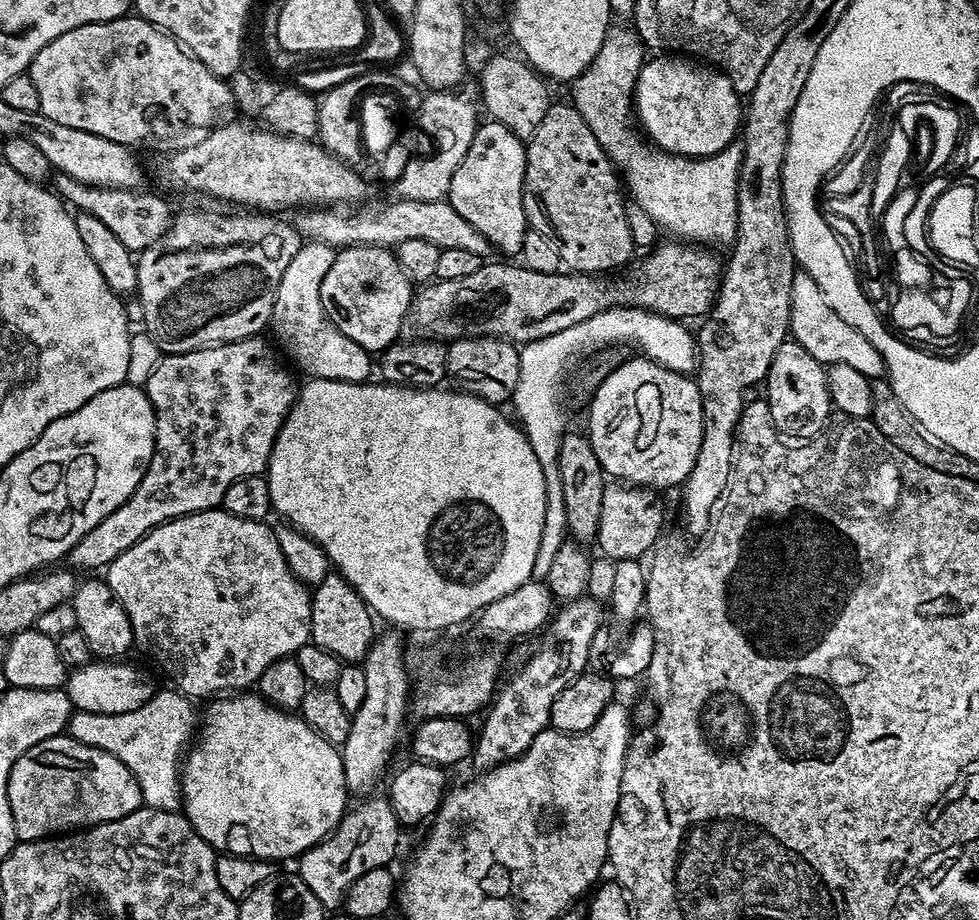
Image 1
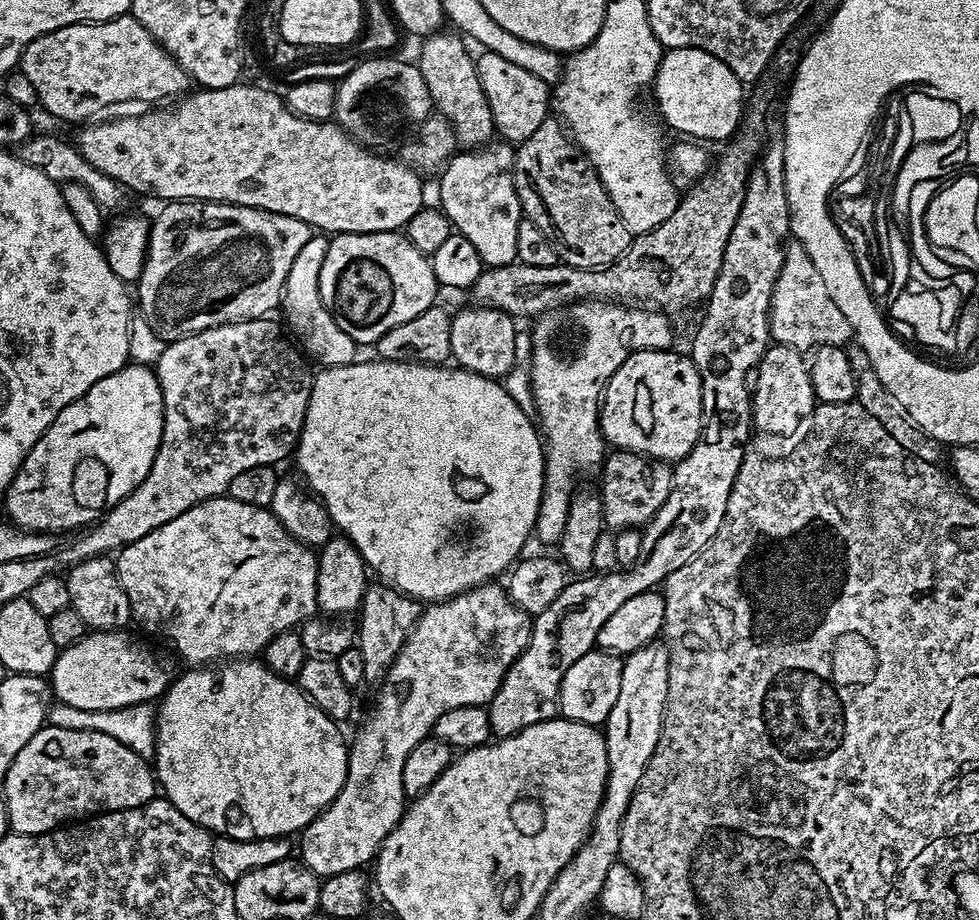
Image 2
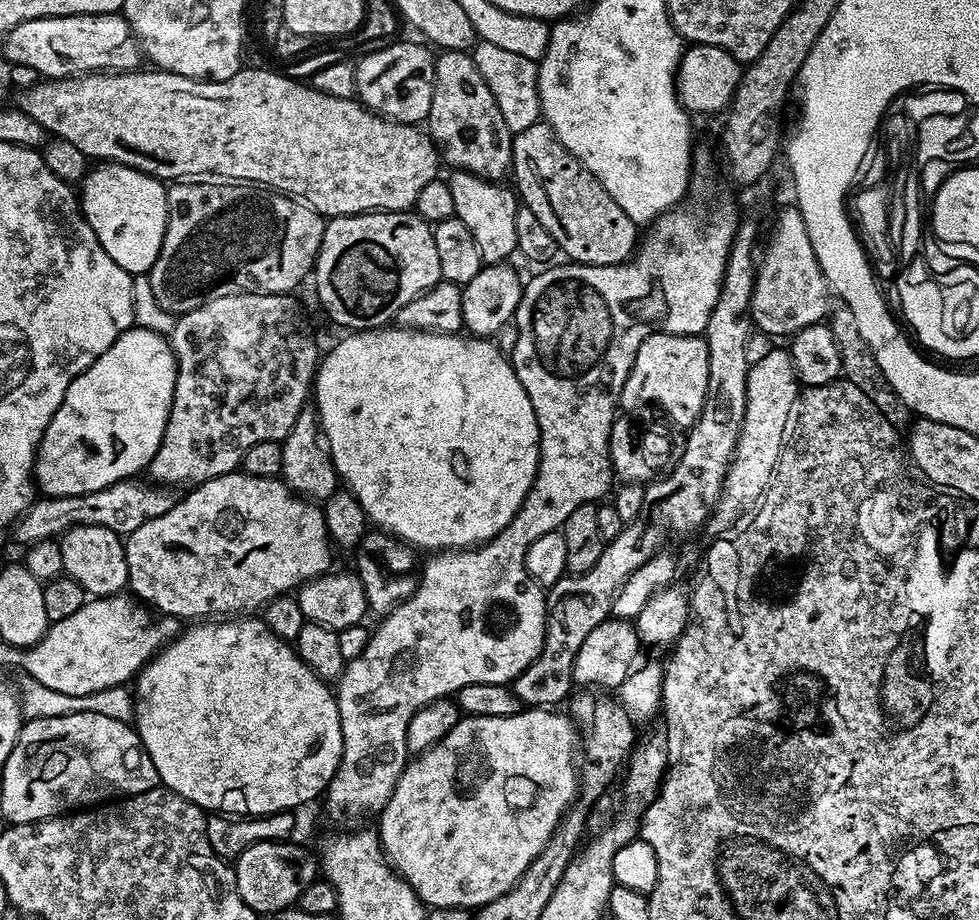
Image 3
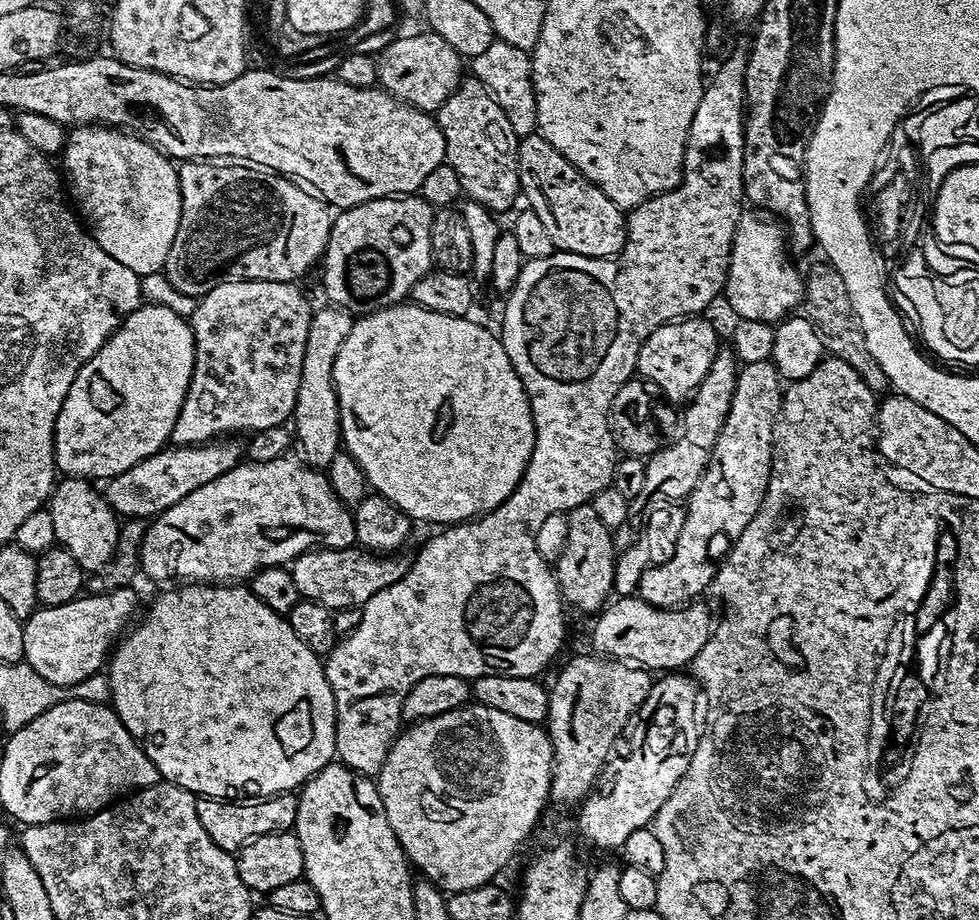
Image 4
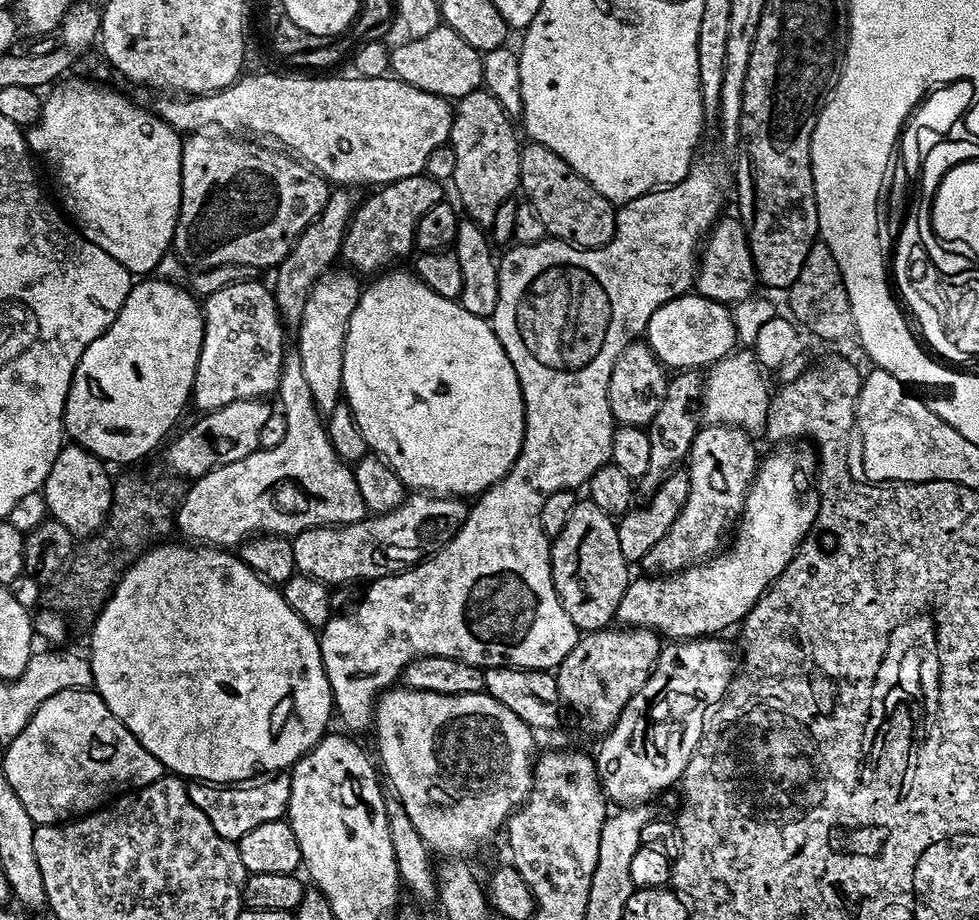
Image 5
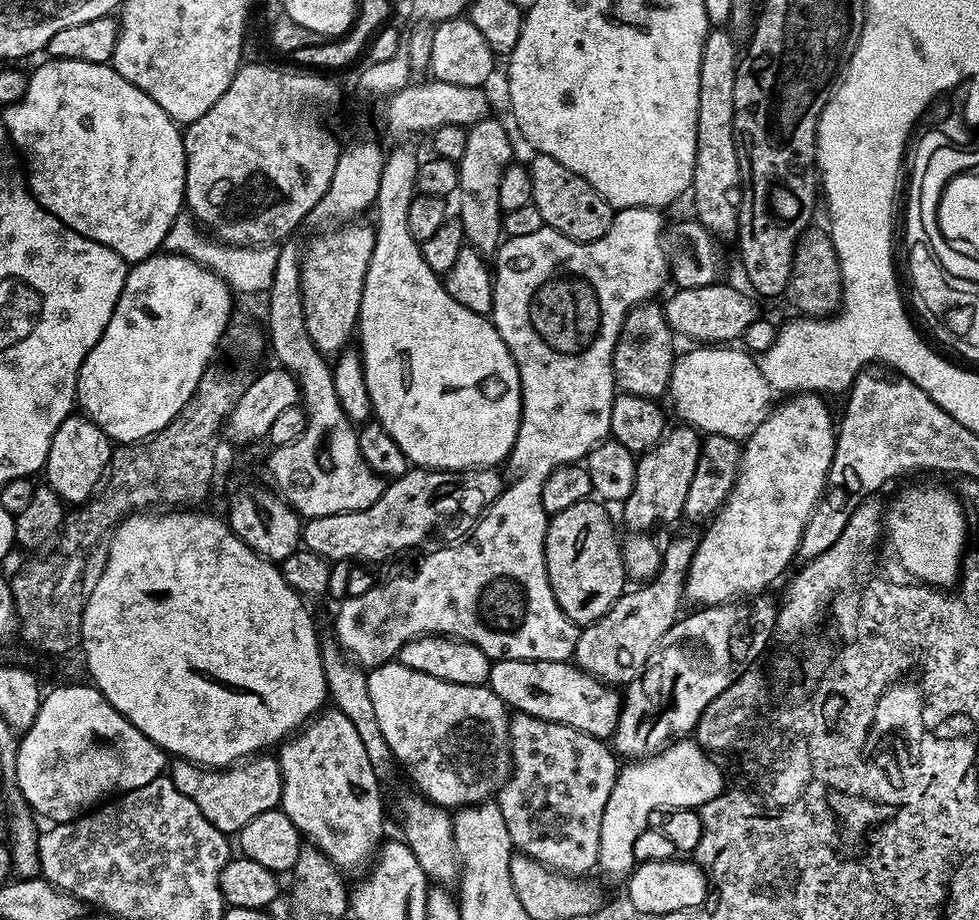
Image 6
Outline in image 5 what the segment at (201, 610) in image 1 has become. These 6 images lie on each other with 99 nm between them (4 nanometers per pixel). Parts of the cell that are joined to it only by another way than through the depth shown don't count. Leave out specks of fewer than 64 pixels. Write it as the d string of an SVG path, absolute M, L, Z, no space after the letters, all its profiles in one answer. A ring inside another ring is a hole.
M295 350L289 351L284 357L279 396L279 407L288 418L288 429L286 438L278 446L260 448L238 462L224 464L204 476L195 477L189 483L192 484L189 488L187 485L174 521L178 532L180 528L181 534L185 536L185 541L232 550L245 543L249 534L275 534L293 538L307 528L354 523L369 515L366 502L362 498L362 490L358 488L356 473L332 445L322 413L316 407L310 385L302 372L302 358Z

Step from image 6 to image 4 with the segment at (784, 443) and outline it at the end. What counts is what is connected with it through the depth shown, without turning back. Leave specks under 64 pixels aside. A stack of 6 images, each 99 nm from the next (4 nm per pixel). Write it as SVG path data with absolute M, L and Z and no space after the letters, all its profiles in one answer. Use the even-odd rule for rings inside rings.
M639 595L613 599L595 617L592 644L597 653L617 662L631 662L645 670L680 670L683 664L691 665L697 654L712 637L714 616L708 613L704 602L692 602L679 608L655 608Z

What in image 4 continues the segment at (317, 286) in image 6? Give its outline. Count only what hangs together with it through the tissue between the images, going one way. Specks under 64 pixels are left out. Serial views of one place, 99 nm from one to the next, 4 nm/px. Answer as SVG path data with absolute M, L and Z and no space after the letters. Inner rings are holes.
M335 306L317 307L312 314L310 334L306 338L306 358L302 358L302 376L299 379L298 398L292 415L294 436L302 448L303 459L315 468L327 469L342 446L340 403L333 384L334 362L346 334L350 334L354 323L353 313Z

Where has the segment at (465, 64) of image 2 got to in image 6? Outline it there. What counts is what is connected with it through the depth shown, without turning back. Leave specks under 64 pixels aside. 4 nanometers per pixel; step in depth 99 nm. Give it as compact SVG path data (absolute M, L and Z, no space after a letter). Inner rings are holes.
M495 118L480 120L468 128L466 150L458 161L460 170L458 219L464 231L467 247L478 253L495 253L502 243L504 222L498 202L498 186L502 186L502 174L513 160L512 140L508 137L507 130Z

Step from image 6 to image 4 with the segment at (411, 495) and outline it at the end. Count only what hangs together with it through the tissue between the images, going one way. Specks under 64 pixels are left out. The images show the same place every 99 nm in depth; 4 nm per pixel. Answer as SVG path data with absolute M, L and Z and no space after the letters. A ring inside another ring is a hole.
M321 548L304 552L290 565L294 584L303 599L318 601L333 612L346 608L361 607L384 585L393 584L398 578L392 558L377 559L367 550L350 548ZM376 560L380 560L376 564Z

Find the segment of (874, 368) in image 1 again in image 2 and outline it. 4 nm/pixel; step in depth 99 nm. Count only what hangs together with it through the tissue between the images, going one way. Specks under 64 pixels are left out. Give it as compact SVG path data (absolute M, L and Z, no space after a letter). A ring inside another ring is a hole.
M798 242L785 247L780 276L772 284L768 331L775 343L797 350L812 350L826 344L844 348L847 340L854 336L852 323L842 314L834 298L830 298L830 290L826 290L826 282L822 280L822 274L818 274L818 266L814 266L810 254L806 254Z

